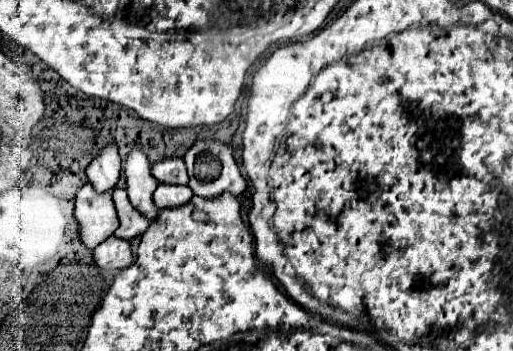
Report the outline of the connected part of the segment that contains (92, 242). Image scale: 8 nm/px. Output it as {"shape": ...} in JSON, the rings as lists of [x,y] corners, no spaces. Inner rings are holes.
{"shape":[[[86,183],[76,193],[74,215],[80,223],[80,239],[88,249],[94,249],[102,239],[112,235],[120,225],[112,201],[112,191],[96,193],[92,183]]]}

